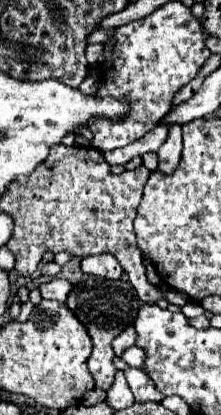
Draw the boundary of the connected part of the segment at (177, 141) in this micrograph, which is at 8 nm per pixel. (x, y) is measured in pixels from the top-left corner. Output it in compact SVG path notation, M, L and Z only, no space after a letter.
M179 123L169 125L167 141L157 151L157 157L159 157L159 171L171 173L173 167L177 167L181 159L181 125Z

